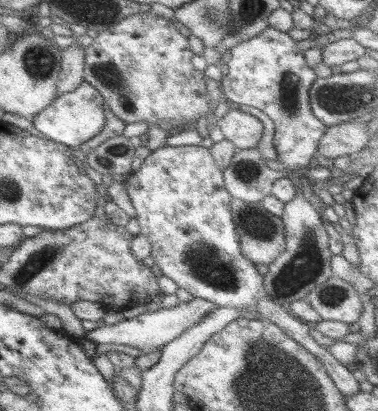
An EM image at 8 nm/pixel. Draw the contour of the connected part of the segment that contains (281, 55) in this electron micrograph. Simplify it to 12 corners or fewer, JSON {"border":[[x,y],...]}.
{"border":[[269,28],[221,56],[228,104],[273,120],[285,172],[328,126],[297,40]]}

